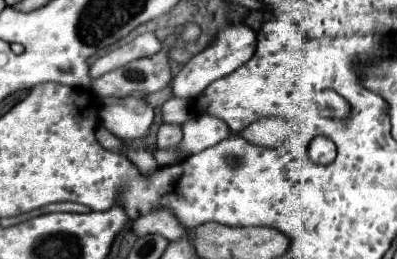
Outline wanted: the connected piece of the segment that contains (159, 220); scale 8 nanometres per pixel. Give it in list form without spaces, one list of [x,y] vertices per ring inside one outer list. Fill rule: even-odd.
[[[155,211],[155,213],[149,213],[145,217],[135,219],[131,225],[131,231],[137,235],[159,233],[159,235],[167,237],[169,241],[183,237],[183,229],[181,229],[179,221],[169,211]]]

